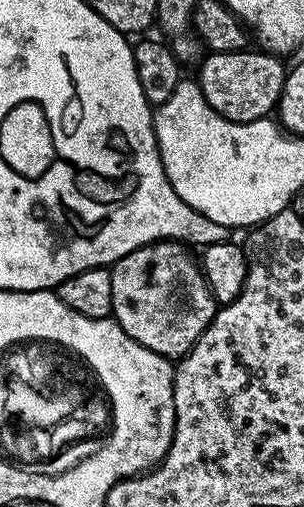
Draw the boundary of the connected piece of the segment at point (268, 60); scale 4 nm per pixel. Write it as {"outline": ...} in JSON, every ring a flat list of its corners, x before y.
{"outline":[[249,48,231,53,210,51,201,58,200,64,197,66,199,69,196,80,208,107,212,107,212,111,216,111,224,119,236,123,248,123,249,121,259,121,261,117,270,117,278,108,278,100,288,72,287,66,285,64,282,66,283,58,281,56,271,55,265,51,250,52]]}

